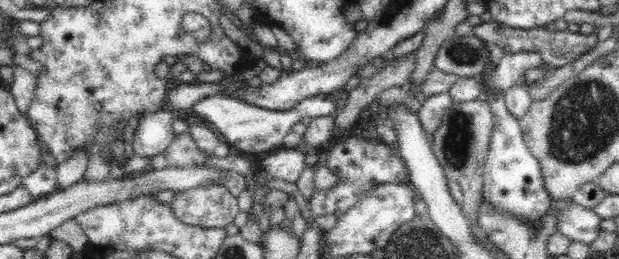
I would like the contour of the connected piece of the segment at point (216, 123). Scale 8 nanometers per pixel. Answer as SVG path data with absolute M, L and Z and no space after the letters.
M216 94L210 95L198 101L192 107L189 114L196 116L198 119L206 117L208 122L212 123L215 129L220 130L222 135L228 140L228 145L235 146L237 152L248 155L250 153L264 153L271 149L278 148L284 139L293 133L293 127L299 124L303 117L320 117L328 116L334 113L335 107L327 98L319 99L317 96L303 99L293 107L286 111L272 111L262 109L254 105L248 105L239 99L234 99L229 95Z

